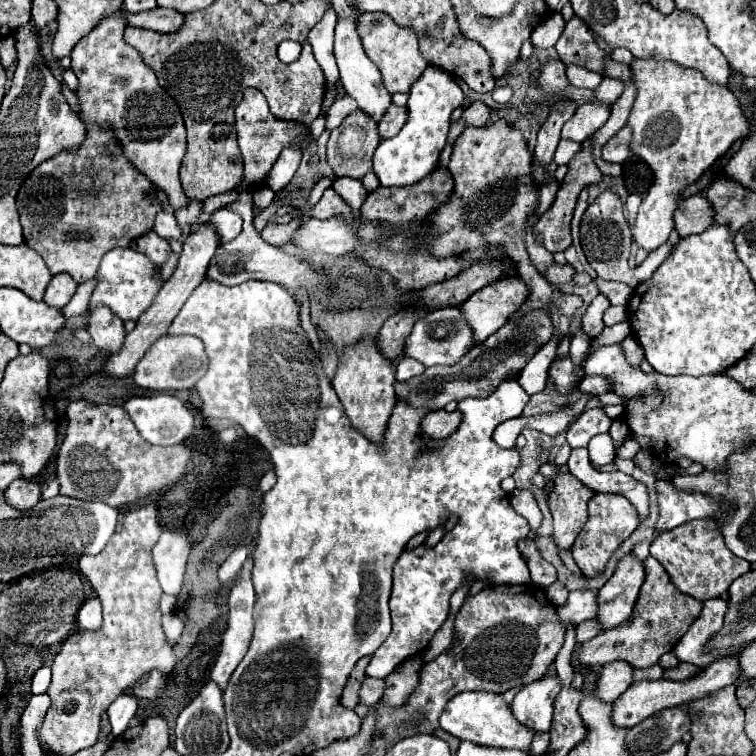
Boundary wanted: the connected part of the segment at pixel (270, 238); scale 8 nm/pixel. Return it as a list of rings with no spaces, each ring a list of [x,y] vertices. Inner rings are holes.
[[[268,223],[266,229],[262,229],[262,239],[270,245],[280,245],[290,241],[290,223],[278,225],[278,223]]]

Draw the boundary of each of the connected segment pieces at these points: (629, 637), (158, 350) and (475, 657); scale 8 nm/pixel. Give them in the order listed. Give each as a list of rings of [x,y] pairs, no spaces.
[[[648,557],[644,561],[644,567],[648,571],[646,581],[640,589],[640,595],[634,605],[634,613],[632,613],[630,621],[624,621],[618,627],[608,629],[586,643],[580,643],[574,651],[574,657],[580,659],[582,665],[602,667],[610,661],[622,659],[622,661],[628,661],[636,669],[652,667],[654,663],[658,663],[660,655],[674,649],[674,645],[680,641],[680,637],[698,619],[698,615],[702,611],[702,601],[680,593],[672,585],[666,569],[654,557]]]
[[[164,335],[160,337],[136,365],[134,381],[152,391],[182,391],[192,389],[200,377],[204,377],[208,369],[208,357],[204,351],[204,343],[192,335]]]
[[[494,585],[482,589],[478,595],[464,601],[460,607],[456,621],[454,621],[454,641],[452,645],[434,661],[430,661],[422,669],[420,685],[416,693],[412,693],[410,703],[400,709],[388,709],[380,707],[378,717],[378,737],[374,741],[374,751],[384,751],[388,745],[394,745],[396,741],[420,733],[434,733],[438,729],[438,717],[444,709],[444,705],[458,695],[460,691],[492,691],[492,693],[504,693],[514,687],[528,685],[530,681],[536,681],[546,675],[548,665],[554,663],[558,651],[564,643],[564,623],[556,615],[556,607],[548,601],[544,589],[536,585]]]

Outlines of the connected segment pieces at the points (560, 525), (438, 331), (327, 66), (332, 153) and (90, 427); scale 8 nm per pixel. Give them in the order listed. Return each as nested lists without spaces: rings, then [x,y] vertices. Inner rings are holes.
[[[570,471],[554,477],[554,489],[548,493],[548,507],[554,517],[554,541],[558,549],[570,549],[574,537],[588,519],[588,499],[594,495]]]
[[[442,307],[442,309],[434,309],[428,317],[420,319],[414,325],[412,333],[406,339],[404,353],[420,361],[426,367],[432,367],[432,365],[450,367],[450,365],[460,363],[460,359],[468,355],[472,345],[474,345],[474,335],[462,315],[462,309],[460,307]]]
[[[334,9],[326,11],[326,15],[312,28],[308,41],[314,49],[314,57],[322,67],[324,79],[326,79],[326,93],[322,101],[322,113],[330,109],[330,105],[336,99],[336,85],[338,85],[338,67],[332,55],[332,43],[334,43],[334,27],[336,27],[336,13]]]
[[[354,111],[354,113],[346,115],[342,125],[330,133],[330,139],[328,139],[328,163],[330,163],[332,171],[338,177],[362,179],[372,169],[372,153],[378,147],[378,143],[380,143],[380,137],[378,137],[376,123],[372,119],[368,119],[366,113]],[[346,127],[358,127],[358,129],[364,131],[364,143],[352,155],[348,155],[346,151],[342,151],[338,147],[338,141],[340,141]]]
[[[72,401],[66,409],[66,421],[66,435],[56,455],[56,475],[62,495],[122,507],[174,485],[186,471],[190,449],[184,445],[160,447],[146,443],[120,405]]]

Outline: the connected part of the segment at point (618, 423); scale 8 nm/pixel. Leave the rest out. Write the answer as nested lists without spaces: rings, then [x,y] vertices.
[[[623,418],[614,419],[610,427],[609,434],[612,438],[614,447],[618,449],[618,447],[624,443],[626,435],[628,435],[628,425],[626,421],[624,421]]]

